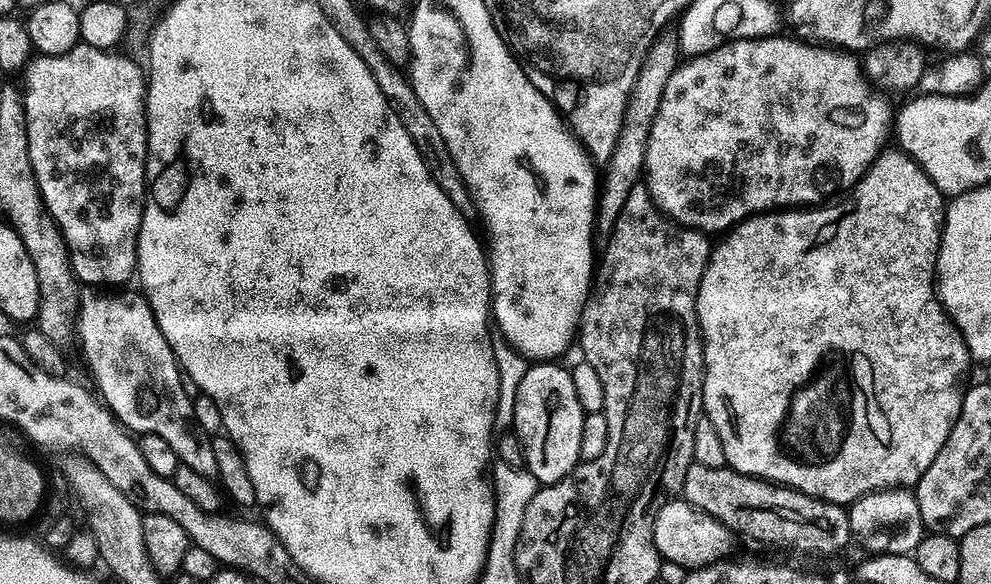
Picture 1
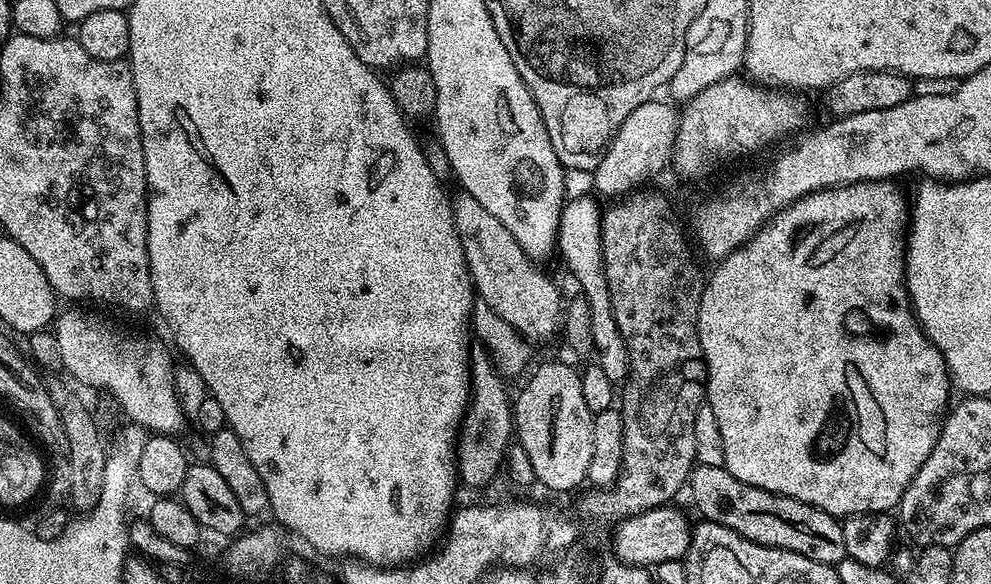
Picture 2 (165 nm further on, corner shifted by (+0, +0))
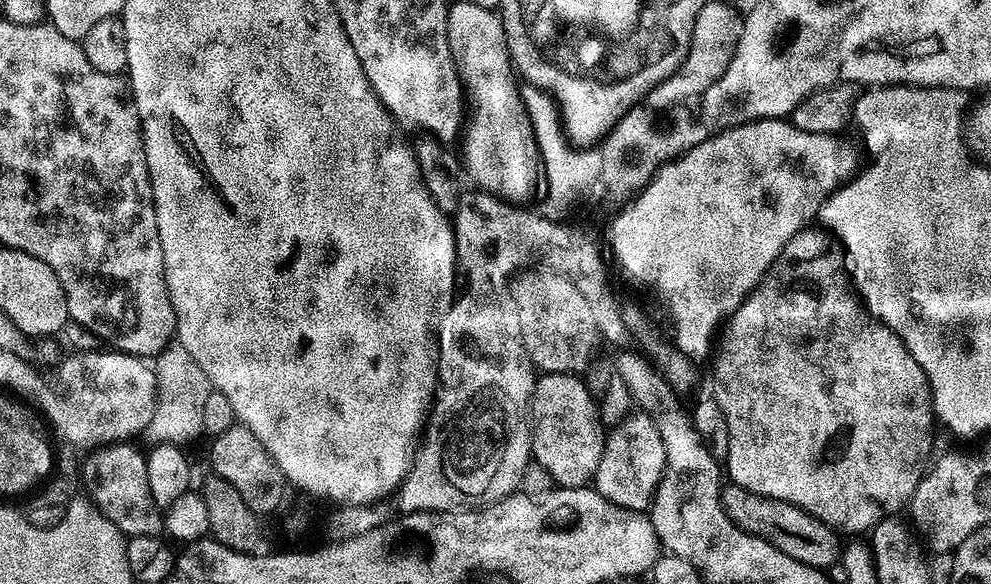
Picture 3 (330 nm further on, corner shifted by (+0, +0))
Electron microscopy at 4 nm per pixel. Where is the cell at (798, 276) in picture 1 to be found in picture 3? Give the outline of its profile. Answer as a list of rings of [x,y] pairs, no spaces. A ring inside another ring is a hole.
[[[805,230],[794,234],[794,238],[786,242],[786,246],[765,274],[764,281],[745,298],[742,306],[723,329],[722,339],[715,353],[717,356],[714,398],[718,406],[722,406],[722,414],[726,414],[726,426],[730,426],[726,476],[731,483],[754,494],[790,502],[806,510],[837,534],[868,534],[876,524],[888,517],[895,517],[900,512],[899,508],[903,504],[905,507],[911,501],[918,482],[925,474],[926,465],[929,463],[928,455],[932,452],[932,401],[928,391],[928,380],[918,362],[914,362],[910,350],[906,350],[902,338],[898,338],[898,334],[894,334],[894,330],[887,328],[883,322],[875,320],[863,303],[853,295],[850,291],[850,277],[841,253],[835,247],[832,249],[830,245],[824,244],[823,231],[812,231]]]

